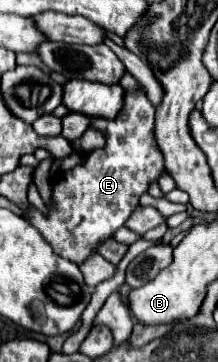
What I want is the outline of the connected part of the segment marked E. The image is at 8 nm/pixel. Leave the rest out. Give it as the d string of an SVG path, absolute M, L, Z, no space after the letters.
M140 89L140 91L134 91L134 93L126 93L124 111L120 111L120 115L116 119L108 119L108 121L100 119L100 123L96 123L96 119L92 119L92 127L102 129L106 133L106 147L92 151L84 165L74 167L74 169L54 177L56 179L56 183L52 185L54 187L54 191L52 191L54 205L48 209L48 217L44 217L38 209L30 209L26 213L28 221L44 237L48 237L48 243L64 259L70 259L74 263L82 263L88 255L92 255L94 247L100 241L112 237L112 233L128 221L128 217L132 215L132 211L138 205L140 195L148 191L150 181L156 181L164 173L164 157L162 157L160 149L156 147L154 135L152 135L154 113L156 113L156 109L152 107L148 97L144 95L144 89Z

